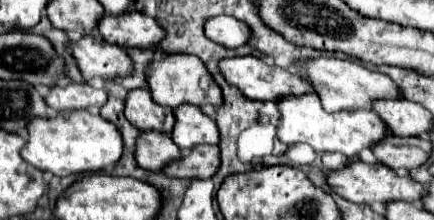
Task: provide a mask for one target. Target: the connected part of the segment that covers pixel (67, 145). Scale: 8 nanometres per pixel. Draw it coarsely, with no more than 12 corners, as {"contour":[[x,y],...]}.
{"contour":[[87,109],[29,119],[21,157],[53,175],[111,169],[117,127]]}

